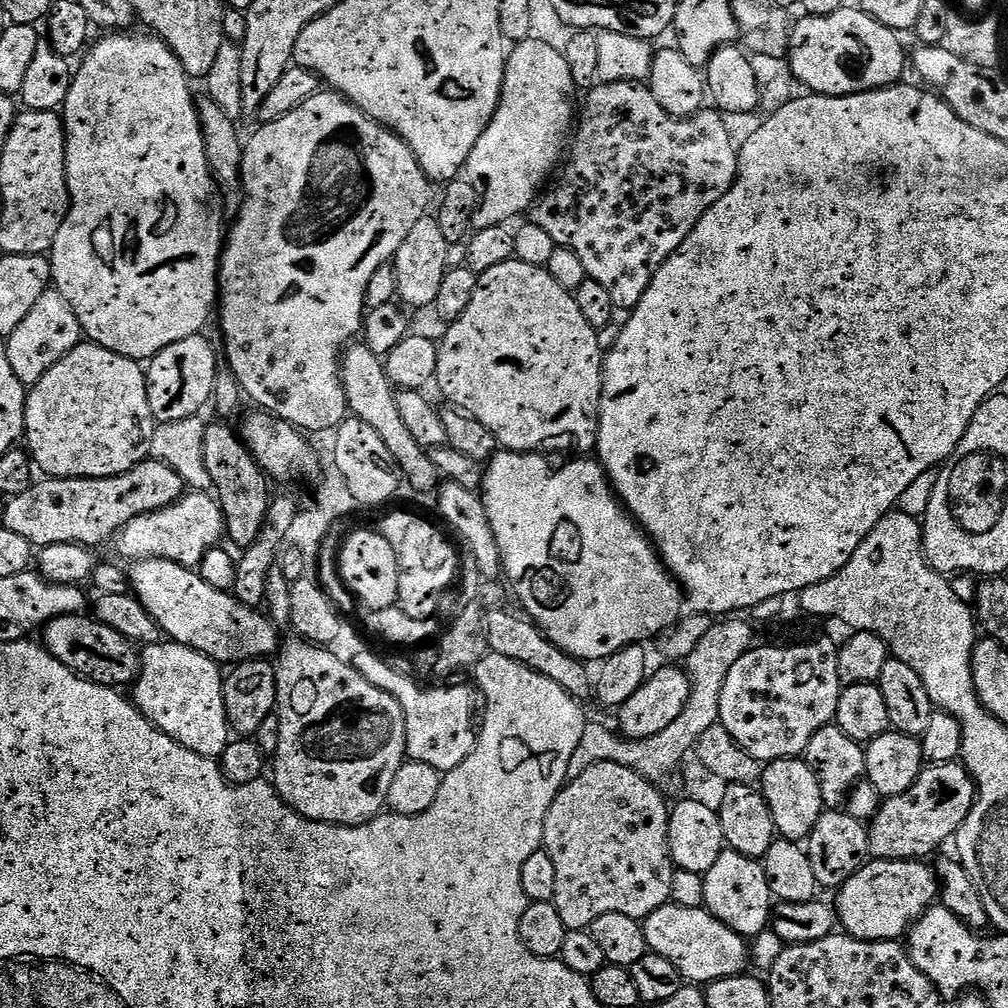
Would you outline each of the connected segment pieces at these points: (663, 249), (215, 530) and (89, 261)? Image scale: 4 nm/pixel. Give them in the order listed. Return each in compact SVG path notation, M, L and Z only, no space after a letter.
M623 80L613 84L597 83L586 97L588 97L588 101L582 106L582 115L596 116L596 152L600 152L600 172L604 172L604 168L608 168L608 176L600 176L600 180L596 180L596 184L592 184L592 192L596 192L596 196L592 196L592 200L596 200L596 208L592 208L592 220L588 220L588 224L592 224L592 228L588 228L588 224L584 224L584 216L576 216L576 232L592 232L592 236L588 236L588 240L592 240L592 244L588 244L588 248L584 248L582 266L591 279L606 286L606 294L610 294L613 305L617 309L631 310L636 307L642 294L646 294L646 290L650 286L654 274L662 266L662 262L666 262L666 258L670 258L670 254L674 254L678 250L678 246L682 246L684 239L691 234L693 226L702 218L702 214L706 214L706 210L710 210L710 206L714 206L714 202L718 202L718 198L722 198L732 189L738 175L738 144L732 141L732 132L728 129L727 124L729 121L719 111L701 110L691 118L671 116L666 110L662 110L662 106L658 106L658 98L654 98L651 87L640 82Z
M192 490L187 494L189 496L181 495L164 508L135 517L121 528L114 537L117 554L125 556L126 559L132 560L131 562L162 558L178 562L184 568L195 569L199 566L205 554L221 543L226 532L226 521L219 499L203 491Z
M108 34L105 40L100 40L91 45L87 49L86 55L79 61L78 67L75 69L72 77L72 85L70 86L70 94L65 98L62 105L62 119L64 121L64 149L66 150L66 178L68 179L68 194L70 203L68 205L68 213L62 222L62 226L58 229L58 238L54 238L54 246L50 253L52 261L52 284L55 291L62 294L62 298L66 298L66 302L70 306L70 310L74 310L74 314L80 323L81 333L91 343L102 346L106 350L110 350L114 354L122 354L131 360L139 360L147 362L156 356L162 350L166 350L166 346L174 346L174 342L182 342L182 338L190 338L191 336L201 335L205 331L204 327L208 324L208 319L213 319L214 309L218 304L218 293L220 291L220 257L222 255L222 245L226 240L226 221L224 218L224 201L220 195L220 185L216 183L216 178L212 174L212 167L206 156L206 146L202 138L202 130L200 129L200 114L198 111L197 101L192 101L193 85L188 79L188 75L184 72L184 67L178 62L178 58L168 48L163 40L152 34L144 34L148 36L124 36L128 34Z

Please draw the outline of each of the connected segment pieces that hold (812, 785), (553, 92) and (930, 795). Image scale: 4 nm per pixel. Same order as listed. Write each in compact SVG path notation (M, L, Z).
M793 758L765 763L760 773L758 788L764 794L764 801L770 806L770 814L772 821L776 823L777 833L785 840L807 841L821 812L825 811L820 783L808 761Z
M536 39L519 41L516 49L507 53L500 105L470 150L466 179L476 191L474 224L480 230L507 225L537 203L540 187L555 170L560 155L565 155L574 128L572 95L577 95L578 89L567 58L559 47Z
M960 762L928 766L913 784L880 805L868 828L868 851L878 860L920 860L951 841L976 802L977 786Z

